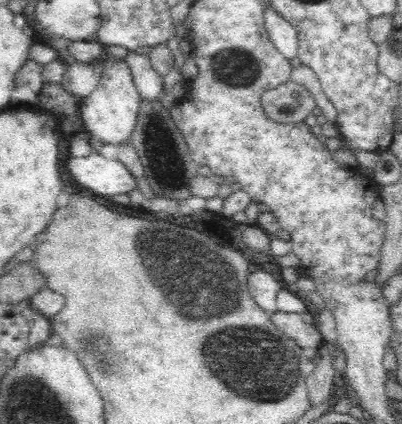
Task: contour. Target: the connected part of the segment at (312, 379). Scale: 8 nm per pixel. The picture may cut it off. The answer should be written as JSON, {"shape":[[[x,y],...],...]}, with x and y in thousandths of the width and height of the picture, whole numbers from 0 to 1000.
{"shape":[[[808,840],[794,849],[779,877],[769,882],[761,896],[764,941],[769,941],[769,962],[784,962],[799,955],[823,929],[828,915],[828,842]]]}

